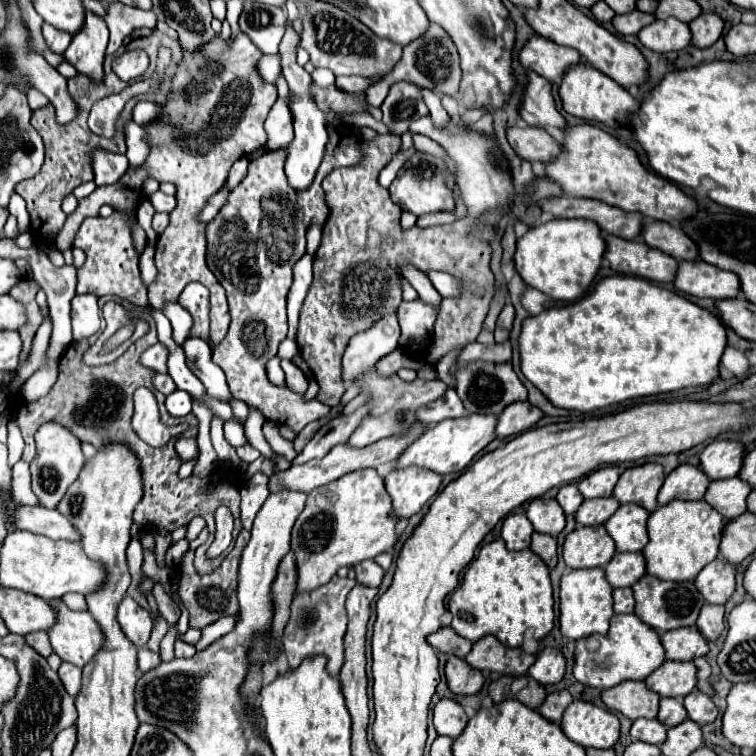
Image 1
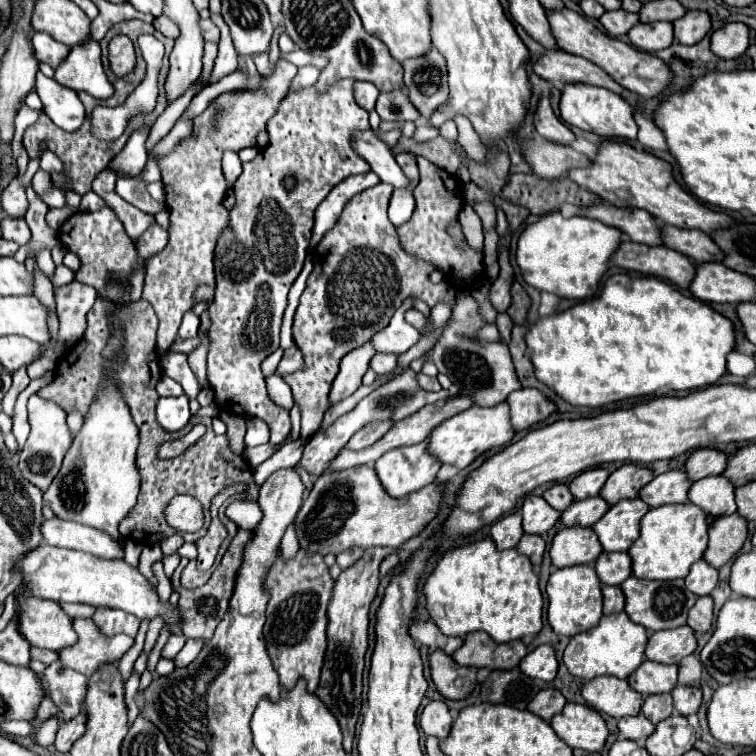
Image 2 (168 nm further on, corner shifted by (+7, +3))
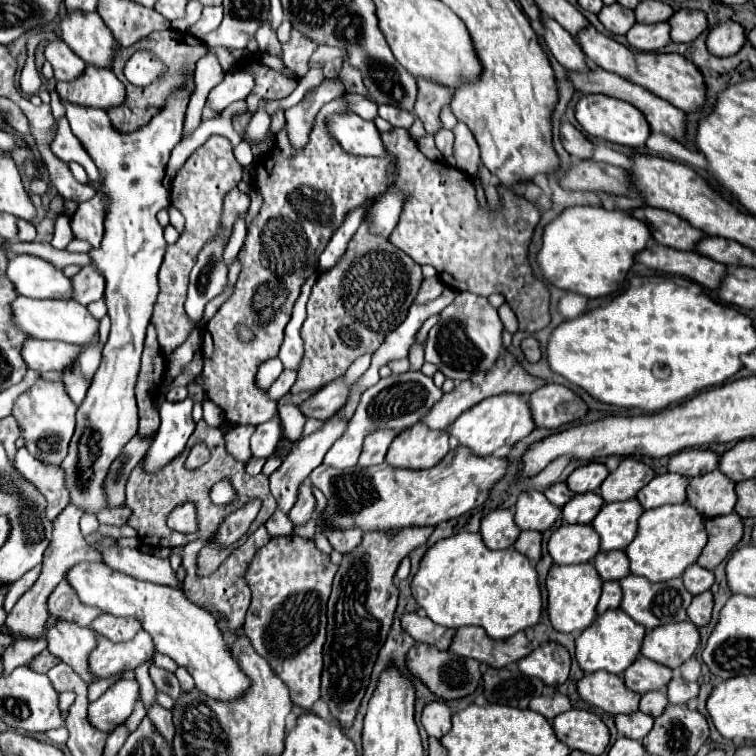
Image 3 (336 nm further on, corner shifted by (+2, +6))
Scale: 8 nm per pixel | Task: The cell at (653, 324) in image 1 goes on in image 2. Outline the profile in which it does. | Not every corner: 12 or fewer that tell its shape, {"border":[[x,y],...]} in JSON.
{"border":[[614,274],[526,332],[572,406],[716,384],[734,328]]}

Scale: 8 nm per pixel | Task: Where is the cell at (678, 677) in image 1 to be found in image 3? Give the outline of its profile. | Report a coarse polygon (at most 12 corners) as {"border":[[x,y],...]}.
{"border":[[639,657],[623,673],[635,693],[663,689],[671,669]]}

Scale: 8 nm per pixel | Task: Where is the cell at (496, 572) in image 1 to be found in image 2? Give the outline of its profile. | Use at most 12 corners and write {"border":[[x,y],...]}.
{"border":[[492,538],[448,550],[424,584],[446,636],[538,634],[532,562]]}

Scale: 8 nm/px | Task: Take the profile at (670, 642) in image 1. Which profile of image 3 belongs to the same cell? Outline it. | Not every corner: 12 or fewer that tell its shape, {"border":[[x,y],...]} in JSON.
{"border":[[691,621],[647,631],[641,655],[675,669],[693,657]]}

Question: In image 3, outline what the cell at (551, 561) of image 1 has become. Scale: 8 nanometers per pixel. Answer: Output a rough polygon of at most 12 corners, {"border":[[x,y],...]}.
{"border":[[521,531],[513,547],[535,565],[541,559],[541,533]]}

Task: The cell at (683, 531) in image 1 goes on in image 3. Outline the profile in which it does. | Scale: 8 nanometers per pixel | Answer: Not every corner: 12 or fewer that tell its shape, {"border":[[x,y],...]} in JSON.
{"border":[[689,503],[647,509],[627,545],[633,575],[661,583],[697,561],[707,533]]}

